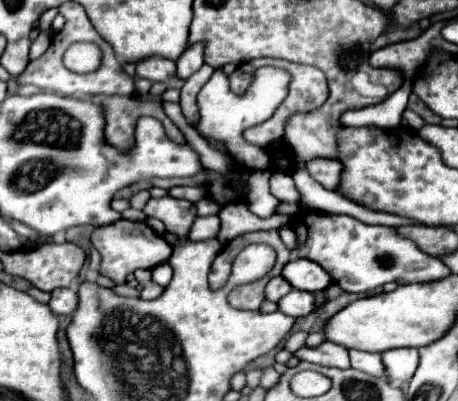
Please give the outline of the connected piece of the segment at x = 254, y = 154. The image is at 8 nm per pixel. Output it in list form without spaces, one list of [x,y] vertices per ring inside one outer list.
[[[265,66],[255,72],[254,79],[244,95],[234,95],[228,89],[228,77],[222,73],[222,69],[216,69],[214,75],[210,77],[210,81],[198,93],[200,121],[196,125],[196,131],[200,133],[200,137],[204,137],[208,141],[222,143],[226,147],[226,151],[242,167],[246,167],[246,169],[270,169],[274,165],[272,155],[258,145],[246,143],[242,133],[244,133],[244,129],[254,127],[258,123],[264,123],[266,119],[272,117],[274,109],[288,95],[288,83],[290,83],[290,73],[286,73],[286,69]]]

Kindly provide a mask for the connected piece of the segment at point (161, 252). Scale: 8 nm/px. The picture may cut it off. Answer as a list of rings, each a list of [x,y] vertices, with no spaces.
[[[120,219],[104,227],[96,227],[92,233],[92,245],[102,255],[100,273],[114,279],[116,283],[126,283],[126,275],[134,273],[136,269],[152,269],[160,263],[166,263],[172,251],[164,237],[154,233],[146,223],[132,223],[126,219]]]

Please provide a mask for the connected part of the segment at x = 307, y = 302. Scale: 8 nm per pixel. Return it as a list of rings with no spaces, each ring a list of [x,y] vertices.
[[[290,291],[286,297],[280,299],[278,303],[280,311],[290,315],[290,317],[306,317],[310,313],[316,311],[316,301],[314,301],[314,293],[308,291]]]

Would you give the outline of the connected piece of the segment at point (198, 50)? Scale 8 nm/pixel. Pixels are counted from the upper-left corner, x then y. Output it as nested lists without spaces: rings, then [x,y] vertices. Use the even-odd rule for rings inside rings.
[[[194,45],[190,47],[178,61],[178,69],[176,69],[176,77],[178,79],[188,79],[192,73],[196,73],[204,63],[204,57],[202,57],[202,47],[200,45]]]

